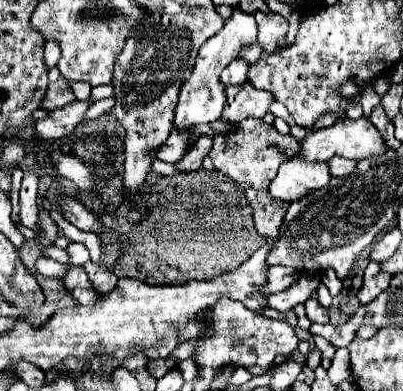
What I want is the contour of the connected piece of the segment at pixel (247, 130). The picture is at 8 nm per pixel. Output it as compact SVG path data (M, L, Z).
M248 118L240 122L240 132L232 132L232 136L214 136L214 146L210 150L210 158L214 162L214 168L226 176L230 176L234 182L238 182L244 188L246 200L254 210L254 226L264 238L278 238L282 220L286 216L286 210L290 202L276 200L268 192L270 180L276 176L276 168L288 160L288 156L296 154L296 140L292 136L282 136L272 124L266 124L258 118Z

